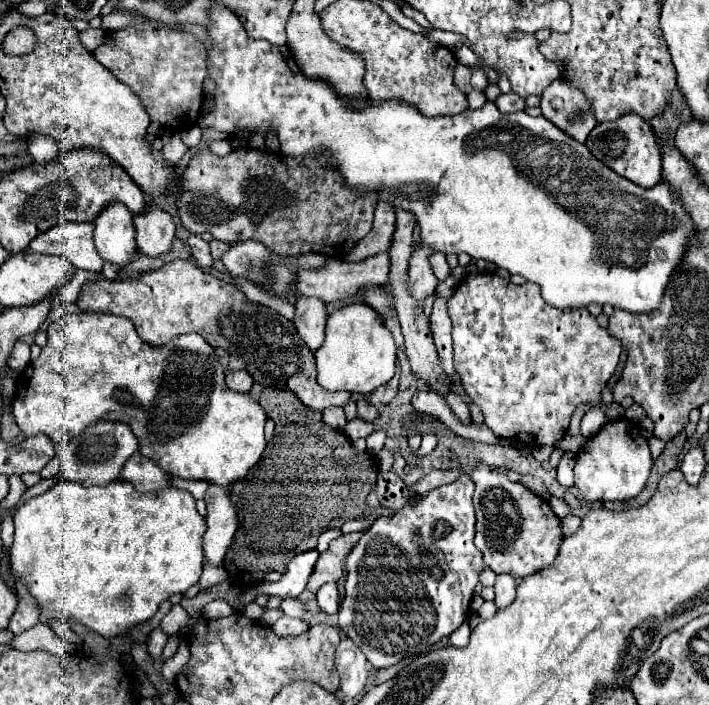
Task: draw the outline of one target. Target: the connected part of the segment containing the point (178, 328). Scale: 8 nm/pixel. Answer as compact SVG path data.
M173 261L163 265L157 271L145 273L135 281L105 281L99 279L97 283L89 283L81 289L79 299L77 299L77 307L81 311L91 311L91 313L111 313L111 315L121 315L127 317L135 323L139 337L153 345L153 347L163 347L167 341L179 337L179 335L187 335L187 333L199 333L211 347L221 347L225 351L229 351L235 357L241 357L245 361L245 371L253 377L255 383L259 383L261 387L279 387L279 389L289 389L291 393L295 393L299 397L299 401L303 405L307 405L313 411L323 411L331 405L345 405L349 401L349 393L347 391L325 391L323 387L319 387L317 379L315 379L315 357L313 353L307 349L307 345L303 343L303 339L299 337L293 321L285 319L283 315L279 315L277 311L253 303L245 297L245 293L241 293L235 285L229 285L221 279L217 279L211 273L205 273L203 269L199 269L197 265L193 265L191 261Z

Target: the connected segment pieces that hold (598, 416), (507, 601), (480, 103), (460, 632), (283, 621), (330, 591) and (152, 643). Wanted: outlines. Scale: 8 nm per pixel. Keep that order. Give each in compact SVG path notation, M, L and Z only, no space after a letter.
M597 407L595 413L585 413L581 419L581 435L583 437L593 437L603 425L607 423L607 413L605 407Z
M497 575L497 581L495 581L495 605L499 609L511 605L515 601L515 589L517 589L515 577Z
M473 89L468 95L467 100L469 103L469 109L477 110L481 109L487 102L487 97L484 91Z
M465 621L453 635L451 635L451 645L453 647L467 647L467 643L469 643L469 635L471 635L471 627L469 627L469 623Z
M281 617L277 619L277 623L271 627L279 637L289 637L289 635L301 635L303 631L309 629L307 623L303 623L301 619L291 619L291 617Z
M325 583L317 591L317 605L325 613L337 613L337 609L339 609L339 593L337 593L335 583Z
M155 629L155 631L151 633L149 641L147 641L147 651L149 651L155 659L161 659L161 651L163 651L163 647L167 645L167 641L169 641L169 637L167 637L161 629Z

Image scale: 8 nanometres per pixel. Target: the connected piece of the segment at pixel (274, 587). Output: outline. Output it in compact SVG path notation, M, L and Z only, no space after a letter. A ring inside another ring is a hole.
M313 549L313 551L305 551L303 555L297 555L295 559L291 559L291 563L287 565L287 571L283 575L281 581L277 583L261 583L257 587L257 593L263 593L263 595L277 595L281 599L287 599L287 597L297 597L299 593L303 593L305 585L307 585L307 579L315 567L315 561L319 557L319 551Z

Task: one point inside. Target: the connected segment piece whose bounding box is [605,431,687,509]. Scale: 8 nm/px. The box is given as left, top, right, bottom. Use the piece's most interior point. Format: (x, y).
(667, 460)

